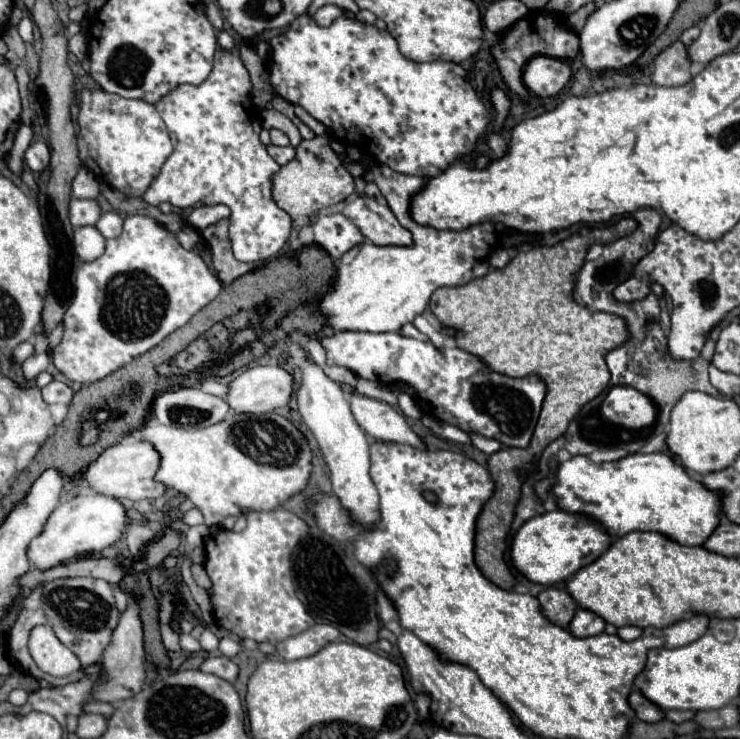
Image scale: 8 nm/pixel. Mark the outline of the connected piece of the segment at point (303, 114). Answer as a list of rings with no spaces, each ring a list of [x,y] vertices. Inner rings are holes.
[[[295,105],[295,115],[309,127],[309,129],[313,129],[317,135],[323,135],[323,133],[329,133],[327,131],[327,127],[323,127],[319,121],[315,121],[303,107],[299,107],[299,105]]]

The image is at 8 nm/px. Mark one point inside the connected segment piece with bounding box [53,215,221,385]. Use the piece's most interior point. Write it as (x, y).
(145, 285)

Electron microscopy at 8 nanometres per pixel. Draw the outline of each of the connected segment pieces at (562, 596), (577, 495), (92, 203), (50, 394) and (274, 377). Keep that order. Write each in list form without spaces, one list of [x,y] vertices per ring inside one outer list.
[[[547,587],[545,591],[541,591],[537,595],[541,609],[545,613],[545,617],[561,627],[567,627],[577,611],[577,603],[575,599],[563,591],[563,589],[555,589],[555,587]]]
[[[633,453],[613,463],[593,463],[577,455],[561,463],[553,495],[559,507],[597,519],[611,537],[631,531],[657,531],[681,545],[703,545],[719,525],[719,497],[707,493],[681,463],[665,453]]]
[[[71,197],[69,205],[69,219],[73,227],[83,227],[83,225],[95,225],[101,215],[101,207],[95,199],[77,199]]]
[[[51,381],[49,385],[45,385],[41,389],[41,393],[47,403],[65,403],[67,405],[73,397],[73,389],[63,381]]]
[[[279,365],[245,369],[229,383],[227,403],[237,413],[269,413],[285,407],[295,389],[293,375]]]

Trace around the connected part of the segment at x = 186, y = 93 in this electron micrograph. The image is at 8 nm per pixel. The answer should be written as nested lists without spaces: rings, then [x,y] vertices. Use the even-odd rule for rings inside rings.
[[[219,49],[215,53],[215,65],[207,81],[203,81],[201,85],[179,85],[155,105],[167,125],[173,143],[173,153],[165,161],[159,177],[145,191],[143,201],[149,205],[159,205],[167,201],[175,207],[191,207],[193,203],[227,205],[233,211],[231,229],[247,229],[247,231],[229,233],[235,259],[243,263],[259,263],[277,255],[279,249],[285,245],[291,233],[291,217],[283,209],[279,209],[271,197],[269,179],[273,173],[279,171],[279,165],[271,159],[271,155],[259,141],[261,119],[255,107],[251,105],[249,93],[251,93],[251,81],[239,53]]]

